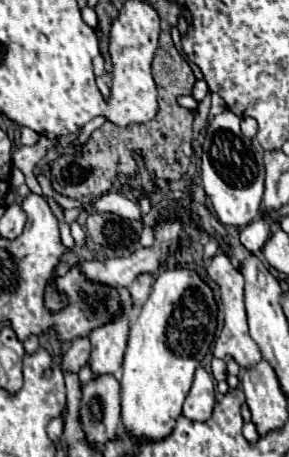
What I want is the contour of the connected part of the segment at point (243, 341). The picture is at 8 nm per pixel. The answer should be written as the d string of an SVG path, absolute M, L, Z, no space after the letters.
M216 254L214 258L210 258L210 264L206 268L206 274L210 280L214 280L218 284L220 290L220 300L224 304L224 328L220 332L220 336L216 338L214 344L214 356L216 358L224 358L226 354L230 354L242 368L252 368L254 364L258 364L262 360L262 354L256 346L256 342L250 338L248 330L246 330L246 310L244 310L244 278L240 271L236 269L228 260L226 254Z

